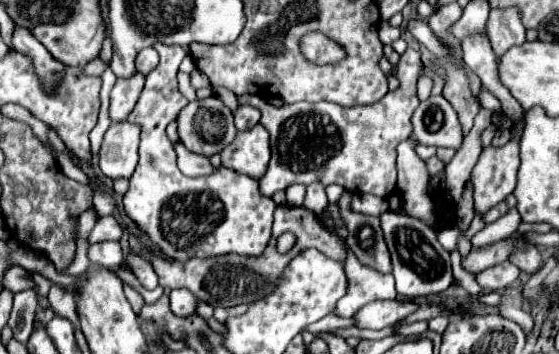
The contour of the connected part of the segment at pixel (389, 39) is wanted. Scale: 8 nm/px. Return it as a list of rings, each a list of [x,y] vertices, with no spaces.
[[[382,21],[378,26],[378,33],[384,45],[391,45],[400,38],[402,31],[401,28],[393,27],[387,21]]]

